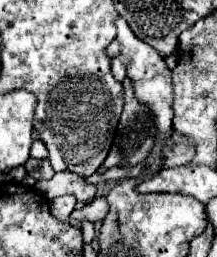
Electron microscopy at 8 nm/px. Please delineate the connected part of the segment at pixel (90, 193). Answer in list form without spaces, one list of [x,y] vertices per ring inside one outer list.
[[[68,171],[57,172],[50,180],[37,181],[36,191],[48,200],[70,194],[82,203],[90,203],[96,197],[94,185],[88,185],[82,177]]]

